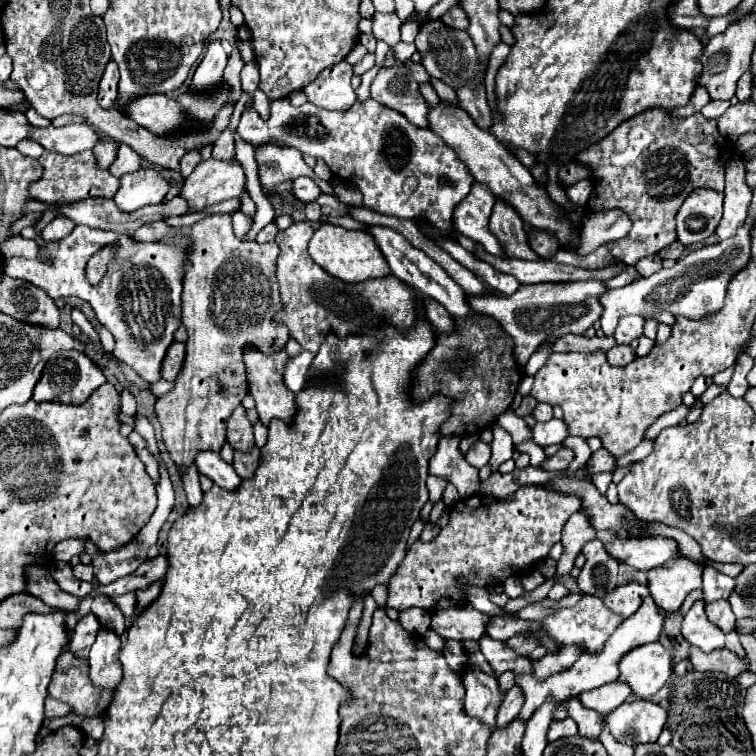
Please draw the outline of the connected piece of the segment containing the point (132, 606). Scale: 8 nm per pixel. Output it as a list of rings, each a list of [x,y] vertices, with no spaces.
[[[126,593],[116,597],[116,605],[124,611],[126,617],[132,617],[136,613],[136,595],[134,593]]]

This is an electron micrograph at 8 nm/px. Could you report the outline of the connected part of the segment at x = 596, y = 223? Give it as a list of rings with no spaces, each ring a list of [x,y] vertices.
[[[608,209],[608,211],[598,211],[592,213],[588,217],[584,217],[582,221],[582,255],[598,249],[602,243],[608,241],[616,241],[622,239],[626,235],[626,231],[630,231],[632,221],[630,217],[622,215],[617,218],[616,209]]]

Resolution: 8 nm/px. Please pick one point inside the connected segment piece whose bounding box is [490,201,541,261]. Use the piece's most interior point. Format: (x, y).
(508, 228)

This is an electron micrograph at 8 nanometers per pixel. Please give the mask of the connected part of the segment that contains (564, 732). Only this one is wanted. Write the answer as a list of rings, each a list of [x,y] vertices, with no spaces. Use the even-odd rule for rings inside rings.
[[[566,717],[562,721],[554,721],[550,725],[550,741],[556,741],[560,737],[570,737],[570,735],[576,735],[578,733],[578,727],[576,727],[576,721]]]

